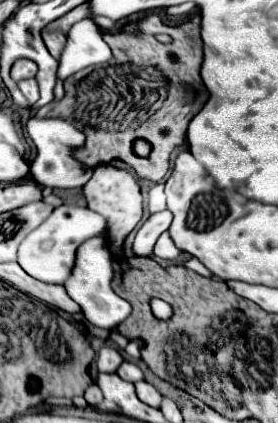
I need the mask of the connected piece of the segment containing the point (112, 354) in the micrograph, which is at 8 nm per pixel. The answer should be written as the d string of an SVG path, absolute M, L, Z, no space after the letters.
M102 347L96 357L96 365L100 373L114 373L122 361L124 361L122 355L114 347Z

